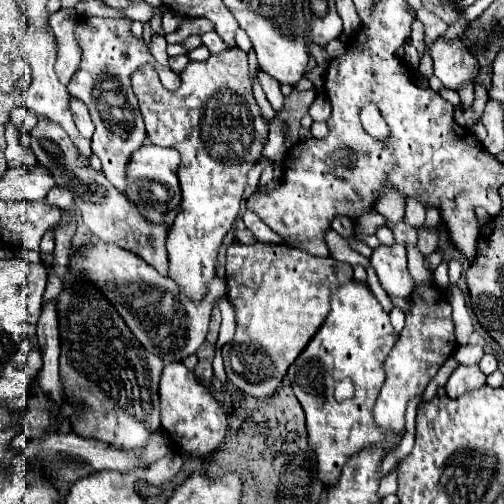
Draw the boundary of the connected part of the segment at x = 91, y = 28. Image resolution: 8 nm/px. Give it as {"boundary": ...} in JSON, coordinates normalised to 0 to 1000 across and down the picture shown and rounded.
{"boundary":[[[161,32],[153,40],[149,56],[149,75],[161,95],[161,127],[149,151],[141,155],[137,167],[137,187],[165,198],[169,210],[177,214],[181,238],[188,246],[188,266],[181,274],[181,294],[185,306],[196,310],[200,317],[200,337],[208,353],[236,377],[248,377],[248,329],[256,310],[284,290],[292,266],[288,266],[288,246],[284,230],[272,214],[272,194],[260,175],[260,147],[284,131],[284,127],[304,127],[304,135],[323,151],[327,175],[355,175],[359,159],[355,151],[312,127],[312,119],[300,111],[292,99],[284,75],[268,71],[260,63],[260,40],[240,36],[240,40],[220,40],[220,36],[169,36]]]}

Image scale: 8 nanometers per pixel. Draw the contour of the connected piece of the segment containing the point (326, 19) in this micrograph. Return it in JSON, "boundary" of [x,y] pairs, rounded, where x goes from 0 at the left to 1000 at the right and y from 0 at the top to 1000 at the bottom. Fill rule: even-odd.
{"boundary":[[[649,16],[645,32],[617,32],[617,60],[613,75],[617,83],[633,91],[649,91],[657,79],[673,75],[681,63],[681,44],[665,16]]]}

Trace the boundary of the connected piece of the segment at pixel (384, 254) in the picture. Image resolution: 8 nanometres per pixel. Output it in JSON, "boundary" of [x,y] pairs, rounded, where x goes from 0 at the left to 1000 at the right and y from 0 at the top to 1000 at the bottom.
{"boundary":[[[800,484],[752,488],[736,508],[736,528],[772,591],[808,591],[819,575],[819,556],[808,536],[808,508]]]}

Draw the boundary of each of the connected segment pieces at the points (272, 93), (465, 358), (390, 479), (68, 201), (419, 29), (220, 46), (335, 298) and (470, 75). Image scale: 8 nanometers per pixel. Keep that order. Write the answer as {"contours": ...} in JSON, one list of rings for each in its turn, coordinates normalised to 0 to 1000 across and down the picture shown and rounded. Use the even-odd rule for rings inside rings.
{"contours":[[[[514,139],[514,167],[518,167],[522,183],[530,187],[542,218],[558,218],[562,214],[562,190],[558,190],[558,179],[554,179],[554,163],[542,151],[534,151],[530,143]]],[[[911,683],[899,698],[899,710],[911,722],[950,722],[954,706],[958,706],[958,690],[946,683]]],[[[788,929],[766,946],[762,946],[752,964],[750,982],[758,988],[772,980],[784,980],[788,974]]],[[[109,369],[109,373],[101,373],[97,385],[93,385],[93,397],[97,397],[101,405],[125,413],[125,417],[145,405],[141,381],[137,381],[137,373],[129,373],[129,369]]],[[[823,38],[817,46],[813,79],[827,97],[829,107],[835,115],[843,103],[841,52],[829,38]]],[[[431,63],[403,67],[403,87],[415,95],[415,103],[438,103],[450,95],[450,87],[438,79],[438,71]]],[[[692,560],[657,587],[657,619],[649,635],[629,655],[621,675],[609,683],[609,690],[597,698],[597,706],[573,726],[573,754],[581,778],[609,825],[609,873],[621,897],[629,901],[629,948],[641,956],[645,968],[669,960],[681,921],[700,901],[732,885],[752,885],[752,881],[776,885],[776,873],[796,873],[796,865],[788,869],[772,861],[768,853],[752,849],[740,833],[740,802],[764,758],[760,722],[776,690],[784,687],[788,671],[792,667],[772,639],[772,623],[764,623],[740,579],[716,560]]],[[[863,79],[851,95],[859,111],[859,147],[879,163],[883,175],[911,179],[911,171],[927,159],[942,159],[950,147],[950,123],[942,111],[931,111],[931,103],[919,103],[911,95],[911,79],[903,83],[875,83]]]]}

